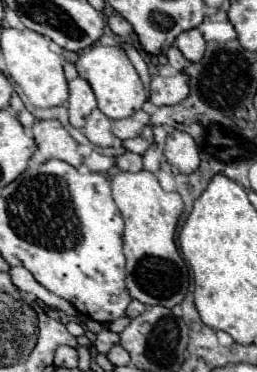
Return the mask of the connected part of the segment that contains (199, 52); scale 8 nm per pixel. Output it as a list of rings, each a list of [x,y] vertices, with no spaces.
[[[197,28],[179,34],[175,40],[175,46],[181,50],[181,54],[189,62],[199,62],[203,58],[203,52],[205,52],[205,40]]]

